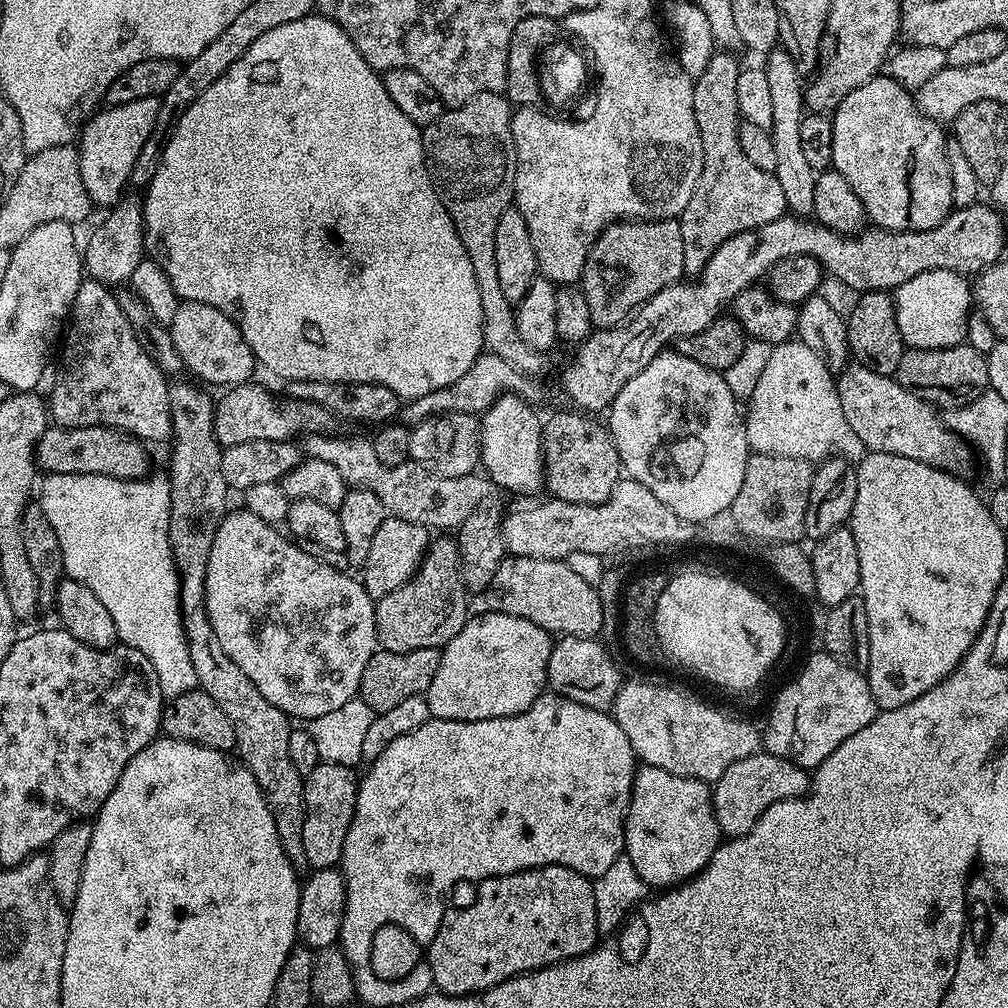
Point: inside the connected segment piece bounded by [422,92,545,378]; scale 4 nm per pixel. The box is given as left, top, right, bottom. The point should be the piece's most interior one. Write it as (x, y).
(470, 152)

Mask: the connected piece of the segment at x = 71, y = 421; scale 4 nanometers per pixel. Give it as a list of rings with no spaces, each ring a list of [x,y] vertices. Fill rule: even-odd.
[[[91,278],[81,279],[63,340],[61,372],[52,388],[52,400],[50,396],[50,416],[59,427],[118,428],[156,444],[173,439],[169,377],[154,363],[150,354],[146,354],[140,336],[126,314],[122,314],[116,292],[109,285],[99,284]]]

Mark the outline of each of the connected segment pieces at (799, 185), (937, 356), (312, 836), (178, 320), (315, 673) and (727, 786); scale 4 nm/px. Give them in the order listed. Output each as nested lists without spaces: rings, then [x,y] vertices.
[[[782,46],[773,48],[771,52],[767,53],[765,60],[768,61],[763,61],[762,67],[768,85],[770,85],[770,95],[772,95],[774,122],[770,131],[774,150],[778,153],[778,166],[775,170],[778,186],[782,186],[782,192],[786,194],[788,212],[804,218],[811,213],[814,206],[814,186],[818,175],[814,166],[806,163],[802,151],[800,128],[802,127],[802,118],[806,115],[804,103],[806,80],[800,67],[796,64],[796,59]]]
[[[967,342],[938,350],[905,347],[894,379],[910,390],[910,394],[918,394],[918,398],[940,410],[961,408],[989,391],[986,356],[972,349]]]
[[[330,763],[320,765],[304,782],[304,825],[302,826],[302,850],[313,869],[335,868],[354,818],[358,776],[351,767]]]
[[[183,301],[178,306],[178,314],[174,314],[170,331],[185,369],[189,373],[192,371],[191,375],[197,381],[205,385],[235,386],[253,379],[252,371],[258,368],[256,355],[250,350],[246,338],[242,338],[240,325],[214,306],[206,306],[206,302]]]
[[[247,510],[229,511],[221,520],[218,530],[214,534],[214,546],[210,546],[208,551],[208,565],[206,566],[206,615],[210,618],[210,626],[214,626],[214,634],[218,637],[218,646],[226,650],[230,662],[258,686],[262,698],[266,702],[274,702],[278,710],[282,710],[289,718],[298,719],[305,722],[318,718],[320,715],[328,714],[340,706],[345,706],[351,700],[357,699],[362,682],[362,670],[366,670],[366,662],[378,650],[376,638],[376,606],[374,598],[364,589],[363,583],[356,580],[348,572],[339,572],[326,565],[317,557],[312,557],[301,548],[295,539],[289,538],[279,527],[262,522],[258,514],[252,514]]]
[[[763,750],[755,752],[750,758],[742,758],[742,762],[734,762],[734,766],[729,766],[722,778],[714,781],[712,805],[720,831],[728,838],[744,836],[751,832],[762,814],[774,806],[774,802],[805,795],[809,788],[809,769],[800,768],[786,758],[772,756]]]

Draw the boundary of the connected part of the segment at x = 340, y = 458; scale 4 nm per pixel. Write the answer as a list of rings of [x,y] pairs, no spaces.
[[[305,435],[302,440],[303,455],[335,466],[349,486],[365,488],[370,490],[370,494],[376,494],[388,516],[425,526],[429,530],[454,530],[492,491],[491,481],[476,472],[470,475],[442,476],[413,460],[387,468],[378,462],[378,454],[374,454],[371,439],[336,435]]]

